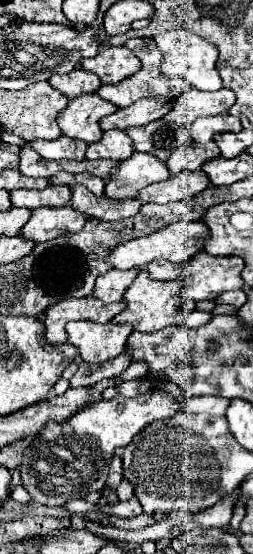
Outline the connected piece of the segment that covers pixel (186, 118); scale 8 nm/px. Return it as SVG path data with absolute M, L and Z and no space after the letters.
M189 87L177 101L177 105L165 115L167 121L177 125L191 125L199 117L211 117L227 113L229 107L235 103L235 93L231 89L219 91L199 91Z

